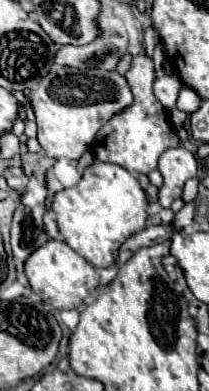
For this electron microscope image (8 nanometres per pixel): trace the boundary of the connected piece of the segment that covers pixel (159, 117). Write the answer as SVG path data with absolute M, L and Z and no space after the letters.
M145 53L135 55L131 61L131 69L125 73L125 79L133 91L133 103L125 107L125 111L113 115L95 137L95 145L101 155L99 157L101 161L117 163L133 173L149 173L157 167L157 159L165 149L179 145L179 137L173 131L169 113L153 95L155 77L157 77L157 71L155 71L153 59L147 57Z

